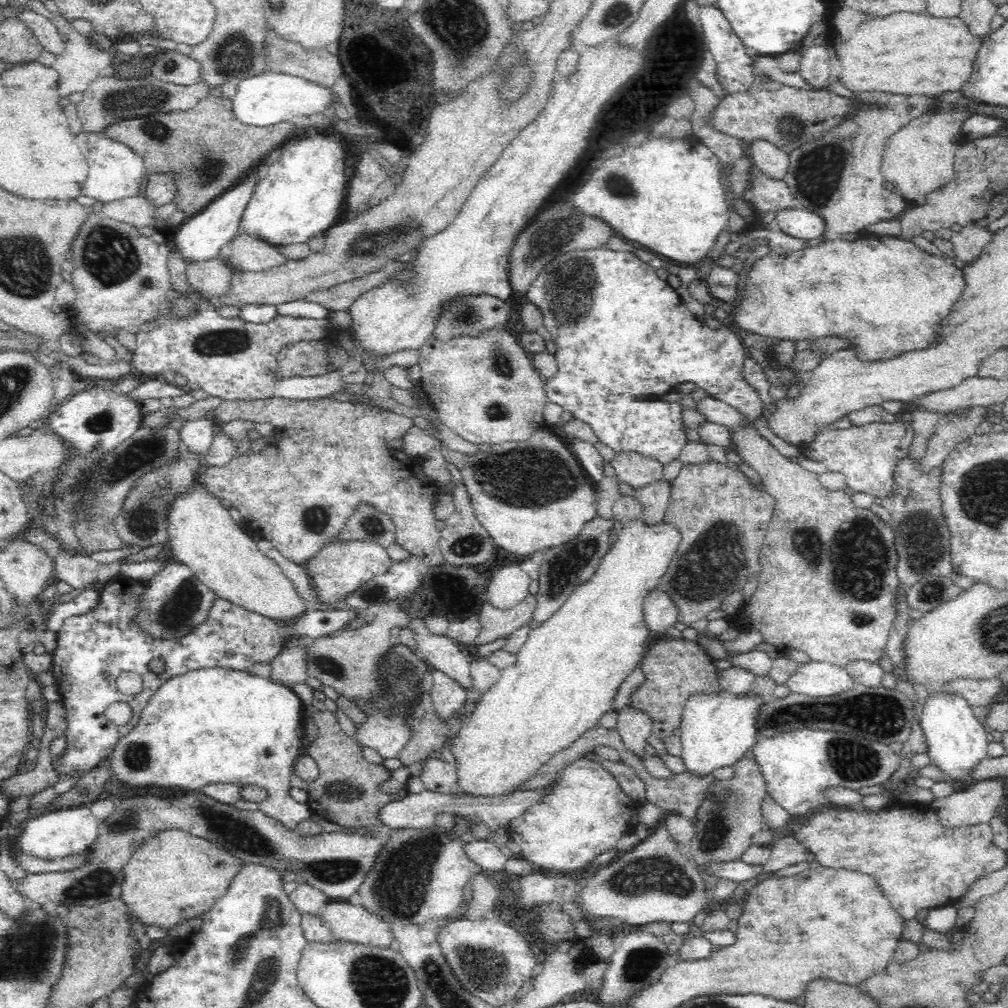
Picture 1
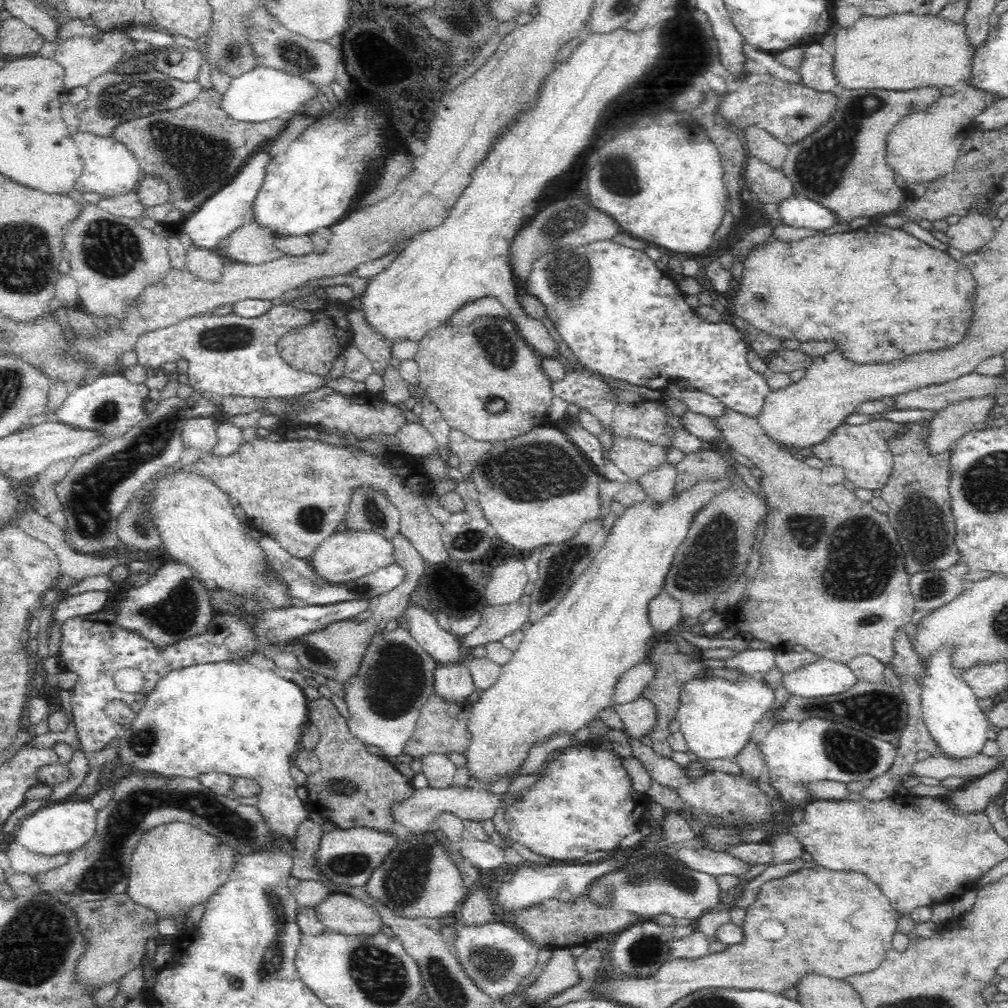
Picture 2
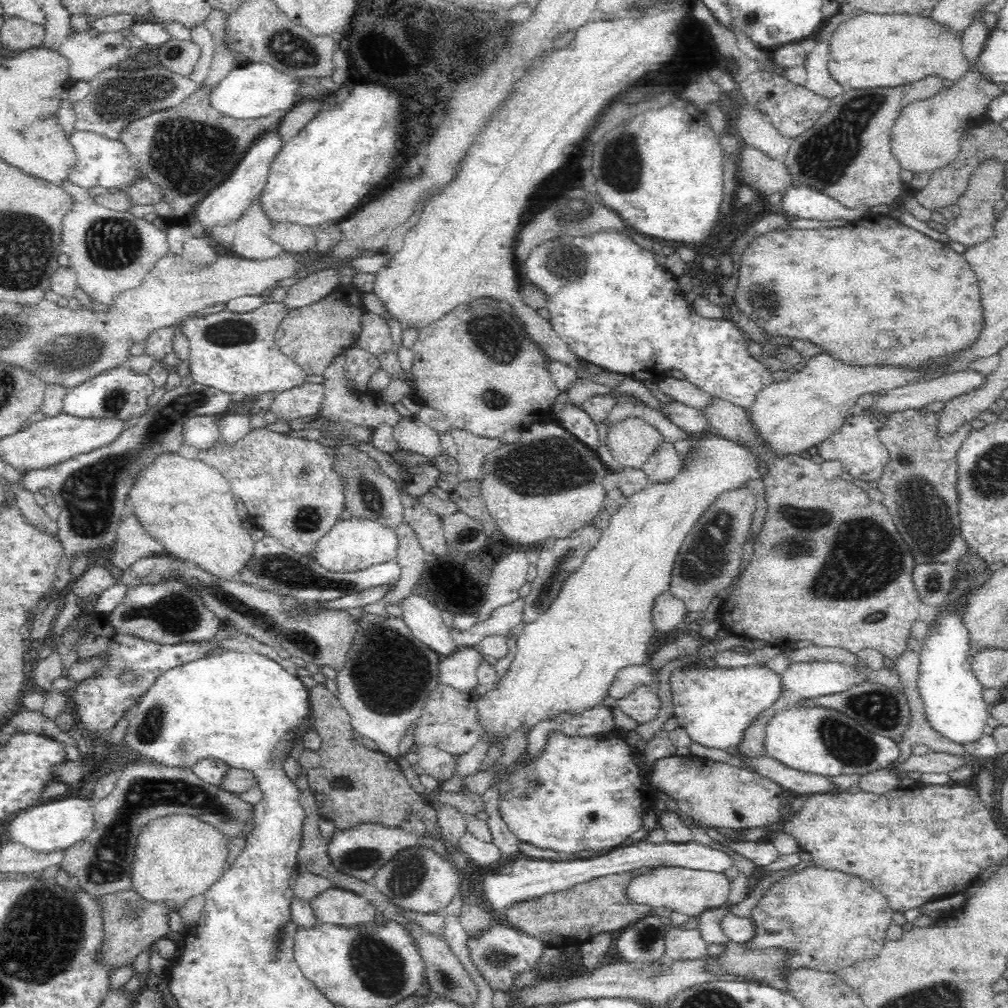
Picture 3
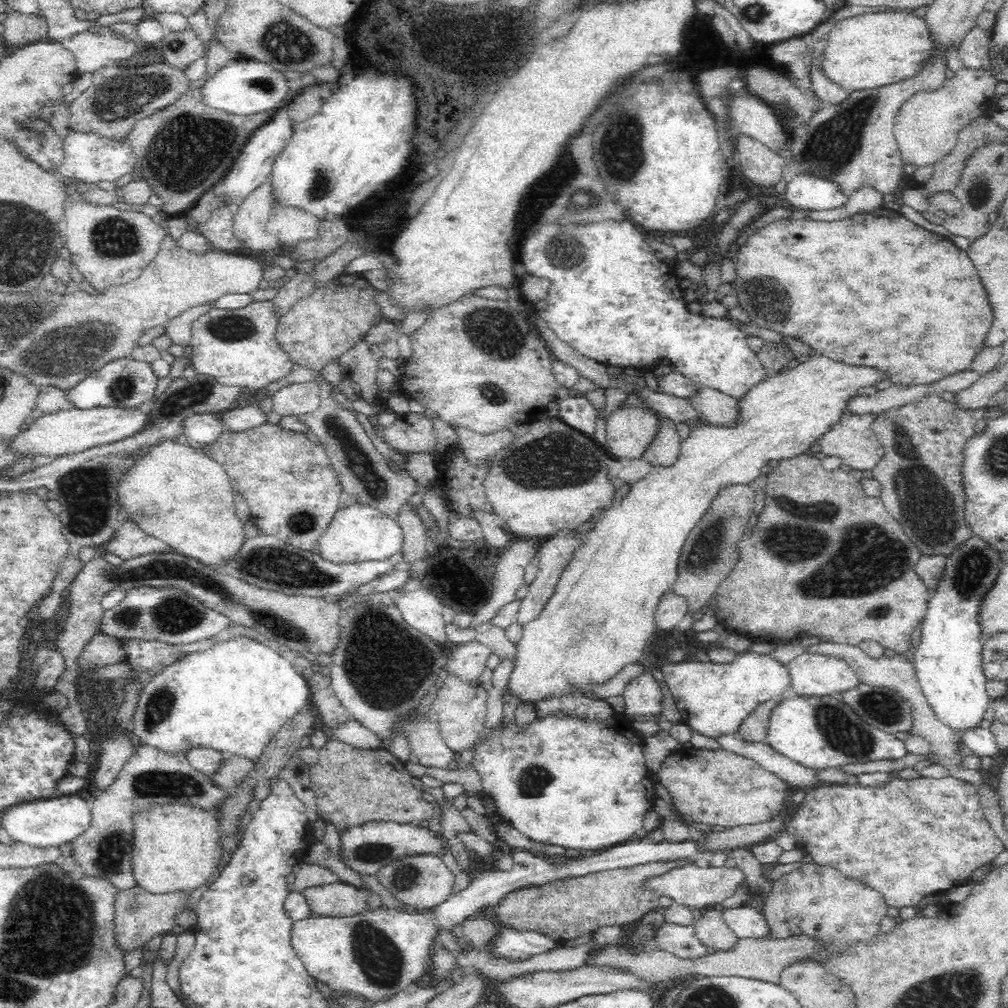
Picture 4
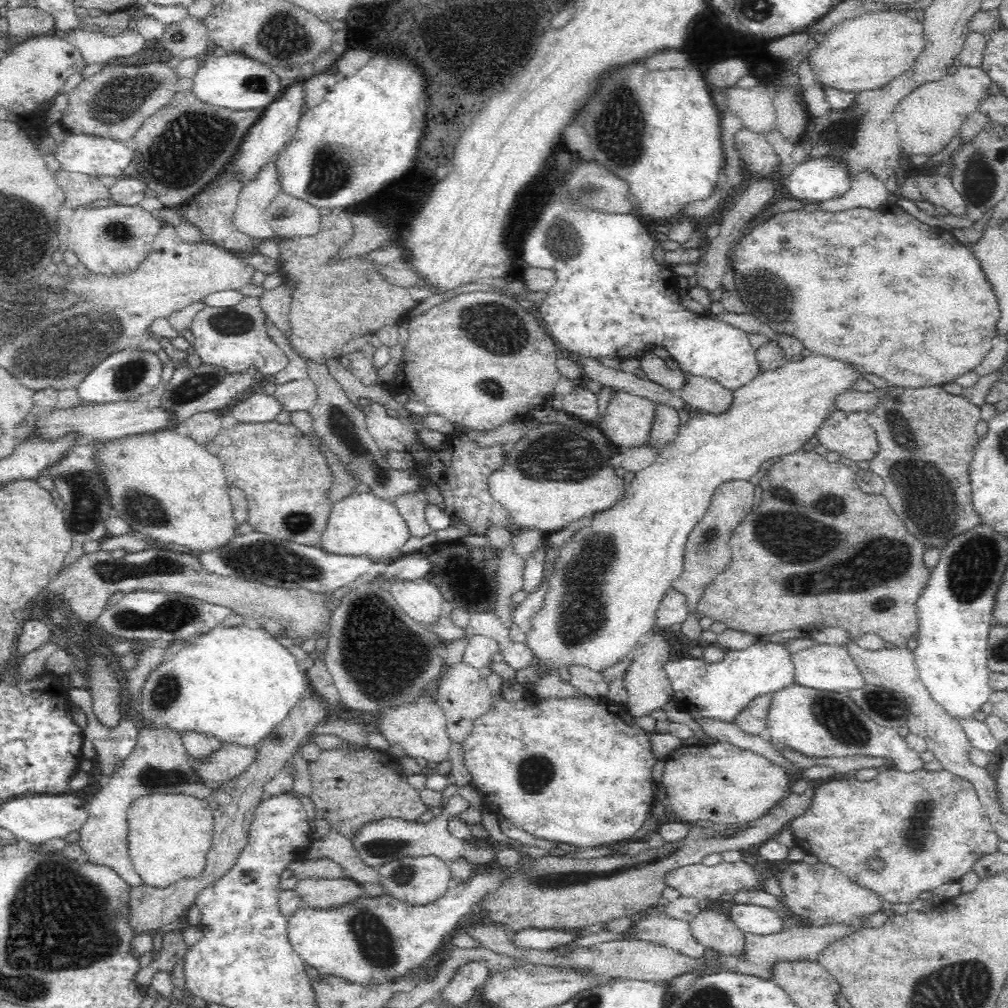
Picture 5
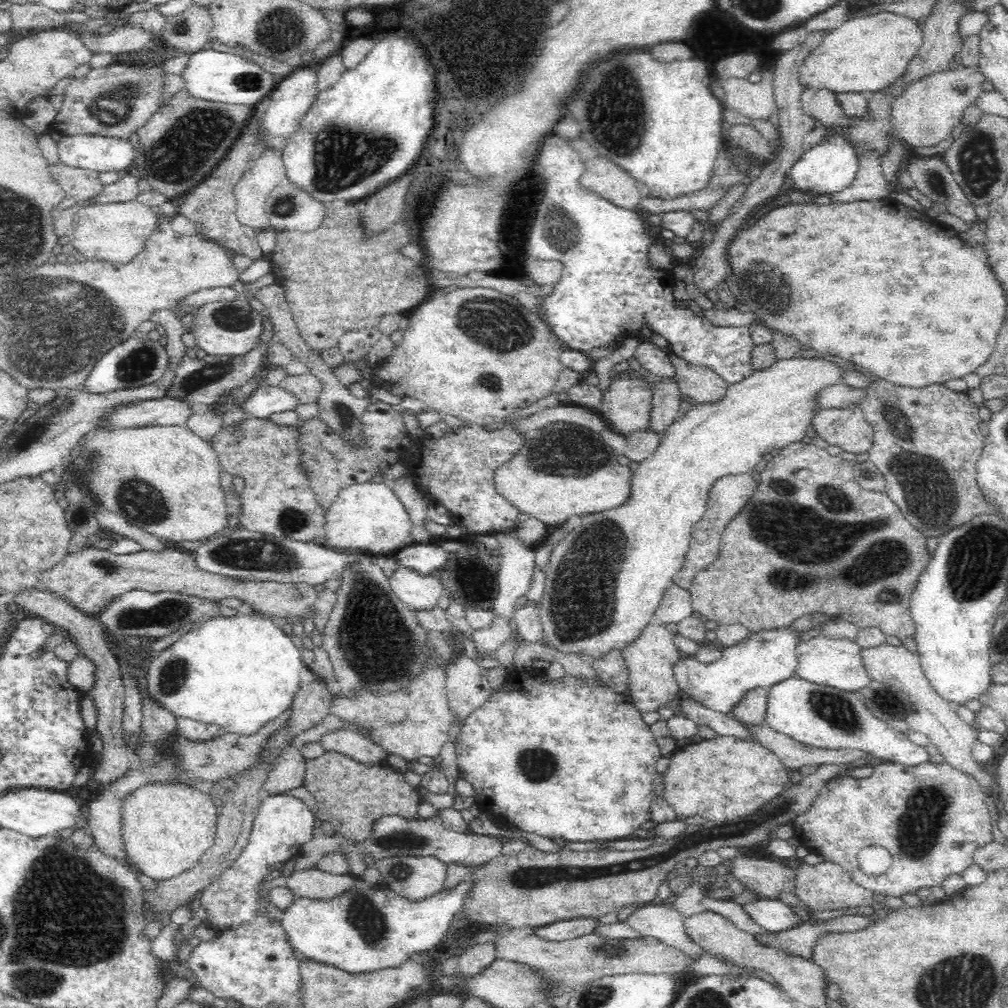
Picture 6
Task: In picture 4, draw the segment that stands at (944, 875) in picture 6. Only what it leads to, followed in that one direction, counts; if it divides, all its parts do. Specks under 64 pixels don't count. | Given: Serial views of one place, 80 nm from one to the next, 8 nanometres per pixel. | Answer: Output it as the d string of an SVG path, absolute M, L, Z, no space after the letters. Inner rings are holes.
M898 773L889 774L890 778L888 777L888 780L882 786L866 786L860 783L856 783L856 786L852 786L852 783L820 784L820 786L814 786L813 789L807 791L806 799L798 806L798 812L787 822L784 829L795 838L795 844L799 849L813 858L814 863L822 866L831 866L845 874L848 878L870 886L870 888L882 894L888 906L894 906L898 909L905 906L915 908L918 902L927 895L938 894L952 887L968 884L973 870L976 870L980 865L994 860L1004 850L1004 843L992 830L988 819L984 817L980 797L973 784L952 775L940 778L918 775L911 779L905 779Z

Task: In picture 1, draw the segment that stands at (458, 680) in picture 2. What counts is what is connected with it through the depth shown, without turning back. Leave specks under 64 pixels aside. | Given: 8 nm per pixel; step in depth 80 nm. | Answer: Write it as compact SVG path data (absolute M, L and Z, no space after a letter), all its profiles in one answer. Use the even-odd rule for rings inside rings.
M432 669L429 675L429 694L435 710L448 719L460 712L469 698L469 690L458 680L452 680L448 674Z

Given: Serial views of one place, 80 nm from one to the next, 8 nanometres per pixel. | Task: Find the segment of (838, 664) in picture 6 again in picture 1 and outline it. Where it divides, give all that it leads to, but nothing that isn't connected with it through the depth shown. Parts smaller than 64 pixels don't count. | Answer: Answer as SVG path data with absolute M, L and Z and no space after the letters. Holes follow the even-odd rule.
M810 662L802 665L784 685L790 693L818 698L847 692L855 683L845 667L830 662Z

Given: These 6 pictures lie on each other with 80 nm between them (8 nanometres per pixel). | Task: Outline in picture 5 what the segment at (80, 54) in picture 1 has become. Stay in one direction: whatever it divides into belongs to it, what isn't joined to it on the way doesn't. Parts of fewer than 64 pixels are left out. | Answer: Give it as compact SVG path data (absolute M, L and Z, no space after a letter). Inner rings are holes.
M132 27L120 30L116 36L103 31L90 32L83 28L76 28L64 35L82 51L86 64L110 64L114 58L132 56L144 49L147 42L144 35Z

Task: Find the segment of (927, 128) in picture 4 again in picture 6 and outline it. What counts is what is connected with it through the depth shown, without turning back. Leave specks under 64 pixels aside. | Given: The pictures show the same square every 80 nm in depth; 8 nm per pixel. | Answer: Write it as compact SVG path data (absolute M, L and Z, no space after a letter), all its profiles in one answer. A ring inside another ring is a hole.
M976 66L960 67L958 71L938 71L905 84L891 106L892 122L904 144L912 149L931 147L950 136L952 128L961 121L965 107L980 96L984 81Z

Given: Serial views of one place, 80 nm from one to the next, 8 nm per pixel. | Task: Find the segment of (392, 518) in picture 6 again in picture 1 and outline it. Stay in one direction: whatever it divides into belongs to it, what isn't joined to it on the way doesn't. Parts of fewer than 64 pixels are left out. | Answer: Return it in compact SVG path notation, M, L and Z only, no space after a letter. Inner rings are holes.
M334 538L322 545L322 548L305 564L307 573L316 581L322 602L339 601L346 593L355 591L357 586L369 578L381 575L392 566L392 559L386 547L374 538L347 540Z

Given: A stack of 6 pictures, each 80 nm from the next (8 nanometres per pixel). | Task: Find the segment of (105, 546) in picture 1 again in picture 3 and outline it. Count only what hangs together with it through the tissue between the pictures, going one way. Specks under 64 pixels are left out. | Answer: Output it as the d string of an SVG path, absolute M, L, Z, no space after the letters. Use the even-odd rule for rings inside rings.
M194 382L191 386L178 384L165 392L156 405L148 408L114 442L60 461L54 468L30 470L20 476L19 484L24 489L35 493L42 488L48 488L53 493L54 502L61 508L56 522L57 537L64 545L63 558L52 582L52 598L44 612L35 615L29 641L39 642L50 633L50 623L57 618L61 609L60 592L69 589L74 578L72 561L81 554L111 545L115 541L118 525L127 512L125 496L138 472L144 466L148 466L160 451L179 450L182 442L182 424L189 418L227 412L235 406L236 398L236 394L202 383Z

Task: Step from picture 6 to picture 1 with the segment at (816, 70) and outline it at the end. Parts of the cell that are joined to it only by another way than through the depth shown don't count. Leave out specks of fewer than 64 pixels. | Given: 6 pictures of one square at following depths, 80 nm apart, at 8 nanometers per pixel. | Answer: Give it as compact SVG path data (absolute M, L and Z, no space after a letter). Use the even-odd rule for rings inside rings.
M910 11L892 13L880 20L864 20L858 30L844 39L834 32L833 48L842 66L839 74L840 84L846 90L886 91L892 94L924 94L938 98L948 91L961 90L963 84L970 78L973 62L978 52L981 40L976 40L970 34L966 23L959 17L935 17L926 14L916 14Z

